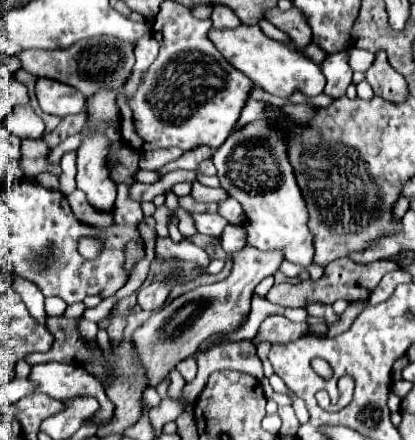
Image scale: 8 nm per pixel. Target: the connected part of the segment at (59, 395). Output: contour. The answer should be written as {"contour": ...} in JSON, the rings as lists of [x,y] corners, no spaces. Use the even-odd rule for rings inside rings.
{"contour":[[[44,362],[44,364],[32,366],[28,378],[36,382],[36,390],[34,390],[36,394],[46,394],[54,400],[74,398],[78,394],[94,396],[100,402],[100,410],[92,420],[110,422],[114,414],[114,404],[110,404],[102,384],[94,376],[88,376],[88,372],[80,366]]]}

